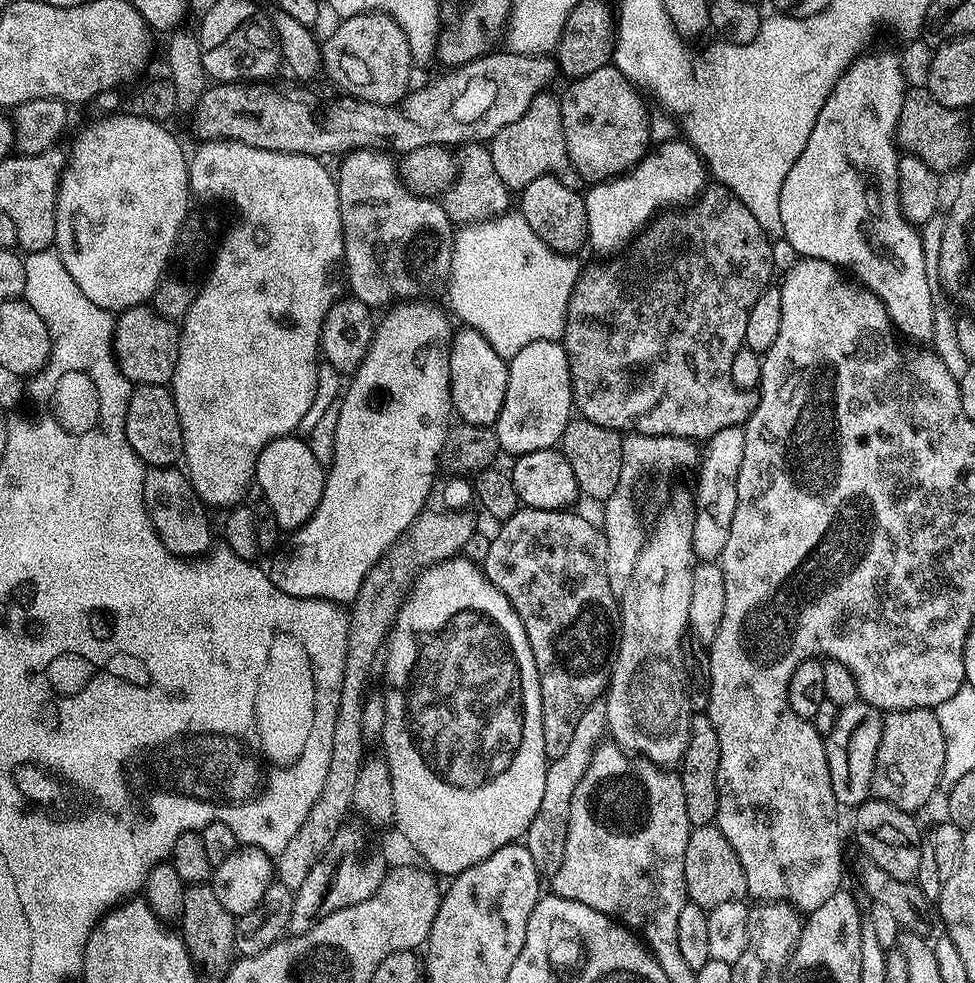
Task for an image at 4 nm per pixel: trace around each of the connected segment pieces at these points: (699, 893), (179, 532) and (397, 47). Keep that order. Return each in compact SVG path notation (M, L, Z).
M715 823L701 828L693 828L686 842L686 862L684 863L686 890L691 903L702 906L706 910L720 905L722 902L744 900L748 896L746 886L746 870L742 870L742 862L726 842L726 834L716 827Z
M179 467L148 468L144 473L144 501L150 522L166 550L181 558L200 558L213 547L209 509Z
M384 12L346 16L322 44L322 68L341 93L375 104L393 104L407 96L412 80L412 51L402 26Z

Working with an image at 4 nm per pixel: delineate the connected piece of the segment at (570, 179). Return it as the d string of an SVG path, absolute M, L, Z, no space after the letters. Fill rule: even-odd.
M545 90L536 95L534 100L530 102L530 106L526 106L526 112L522 114L522 118L517 118L502 130L498 130L496 137L490 141L494 170L498 170L498 178L502 178L502 182L509 190L525 188L527 184L534 182L534 178L542 178L543 176L558 178L558 182L562 182L562 186L570 186L574 189L581 187L582 178L576 172L574 162L570 158L566 146L566 134L562 130L560 96L556 94L551 96L550 93L551 91Z

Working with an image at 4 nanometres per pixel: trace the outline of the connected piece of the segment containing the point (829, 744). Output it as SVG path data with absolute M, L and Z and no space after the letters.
M857 702L840 710L834 730L830 730L824 741L826 766L830 766L830 786L834 786L837 805L855 810L864 803L866 793L863 788L867 789L874 778L874 766L878 758L878 746L882 742L883 729L884 716L881 709L872 704Z

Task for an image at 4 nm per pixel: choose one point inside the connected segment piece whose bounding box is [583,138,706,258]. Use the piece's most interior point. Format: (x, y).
(618, 210)

